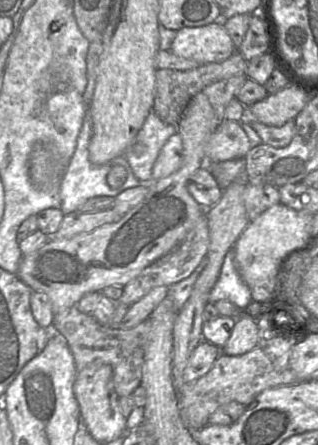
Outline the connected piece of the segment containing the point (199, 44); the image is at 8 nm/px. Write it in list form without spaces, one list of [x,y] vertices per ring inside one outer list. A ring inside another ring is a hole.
[[[221,18],[204,26],[178,30],[170,51],[177,56],[194,60],[199,65],[205,65],[228,59],[236,48]]]

